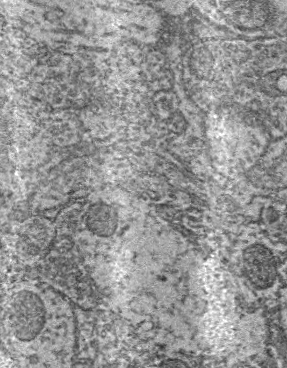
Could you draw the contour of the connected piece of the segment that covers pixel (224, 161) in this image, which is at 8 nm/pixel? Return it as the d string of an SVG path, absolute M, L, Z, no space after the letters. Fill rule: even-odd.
M237 107L214 109L204 114L204 132L211 164L215 171L229 180L247 175L260 163L271 136L251 113Z

